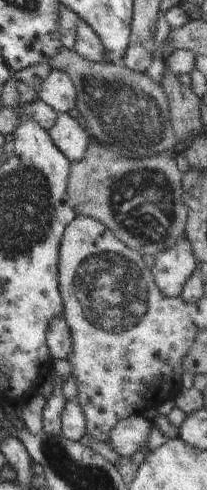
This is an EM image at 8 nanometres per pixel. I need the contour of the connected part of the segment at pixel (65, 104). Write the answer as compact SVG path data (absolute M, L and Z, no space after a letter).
M55 68L45 77L39 89L39 100L60 113L75 109L76 97L76 87L71 76Z

